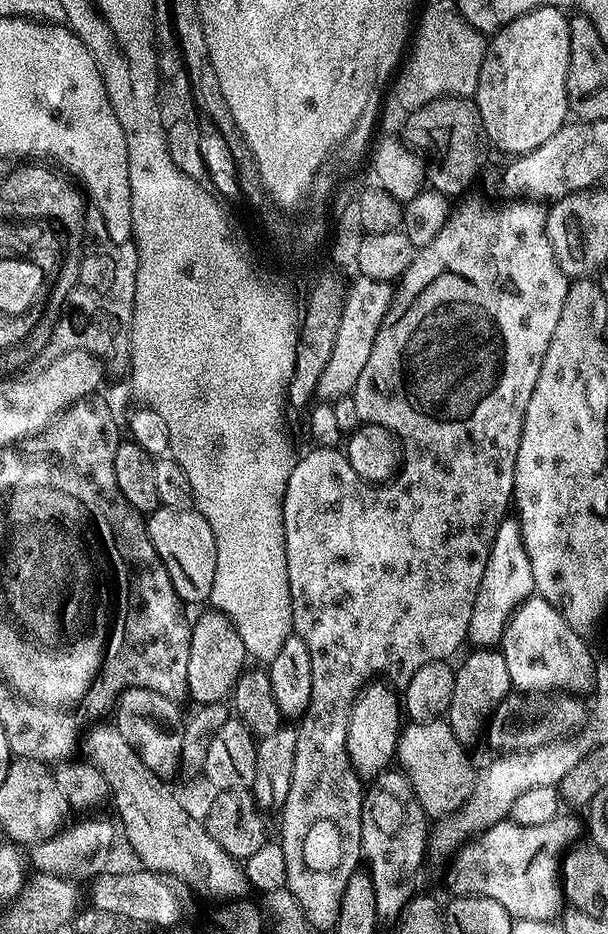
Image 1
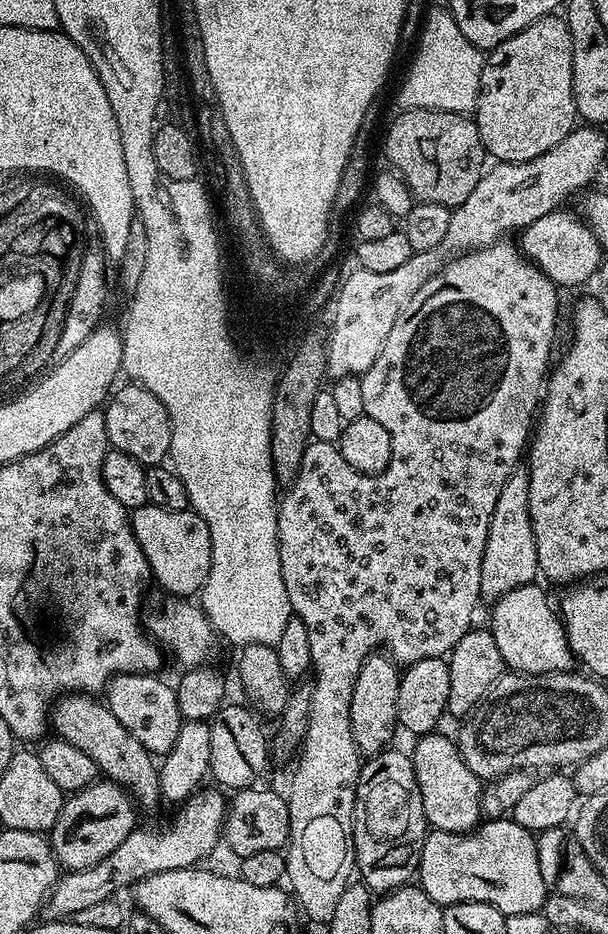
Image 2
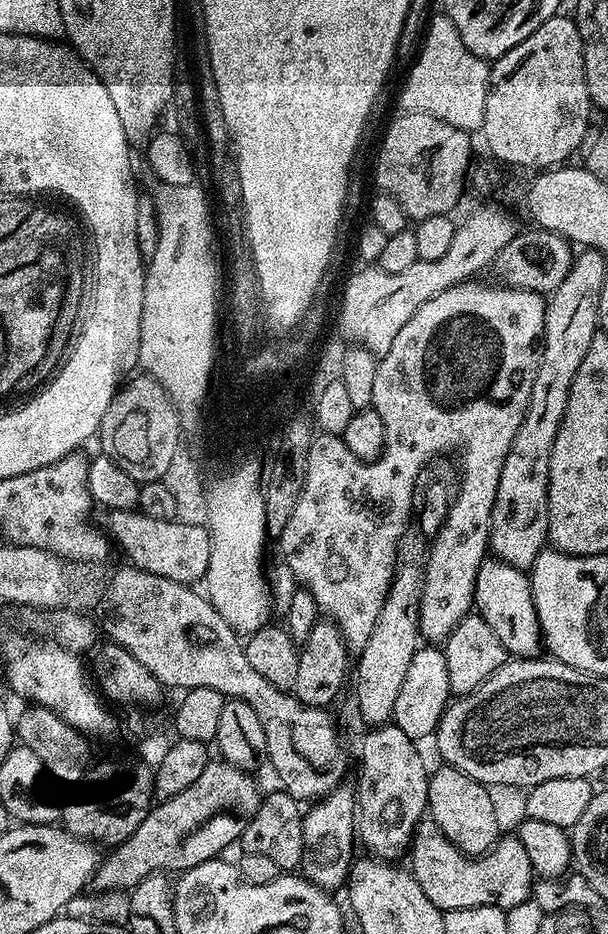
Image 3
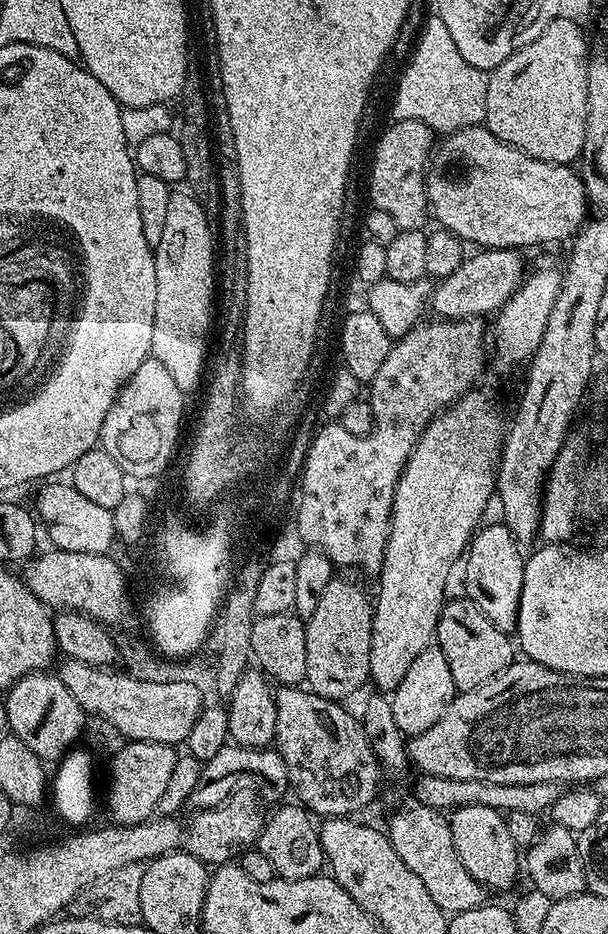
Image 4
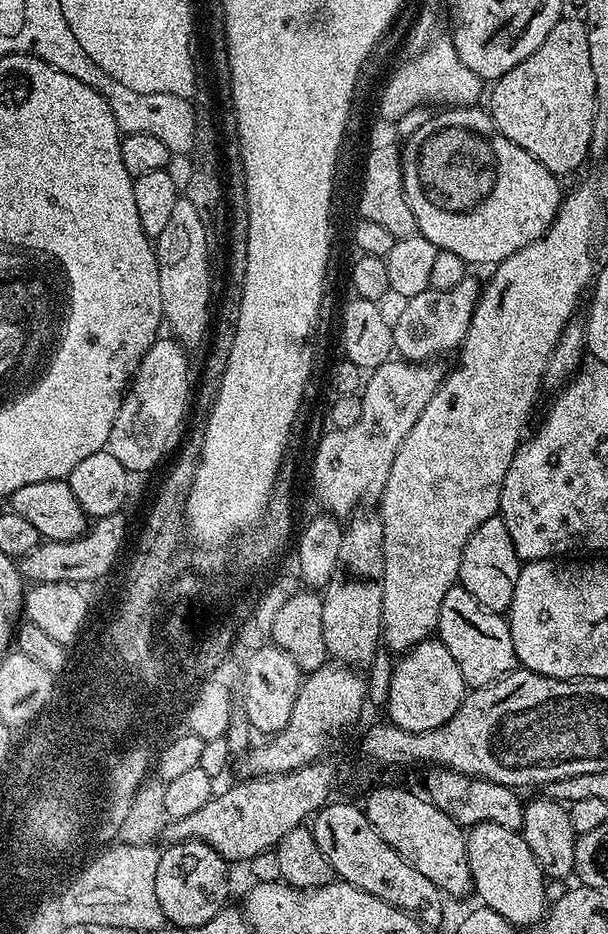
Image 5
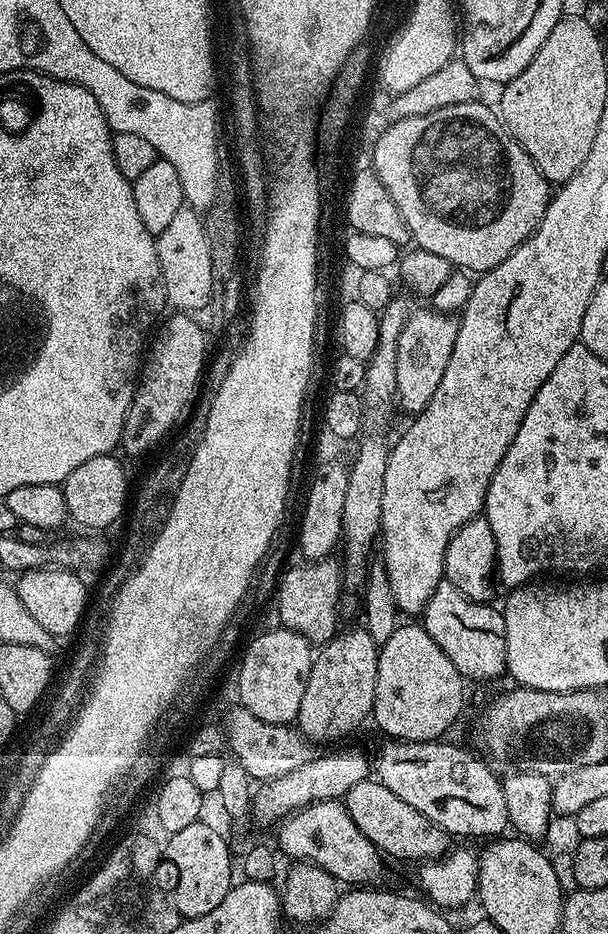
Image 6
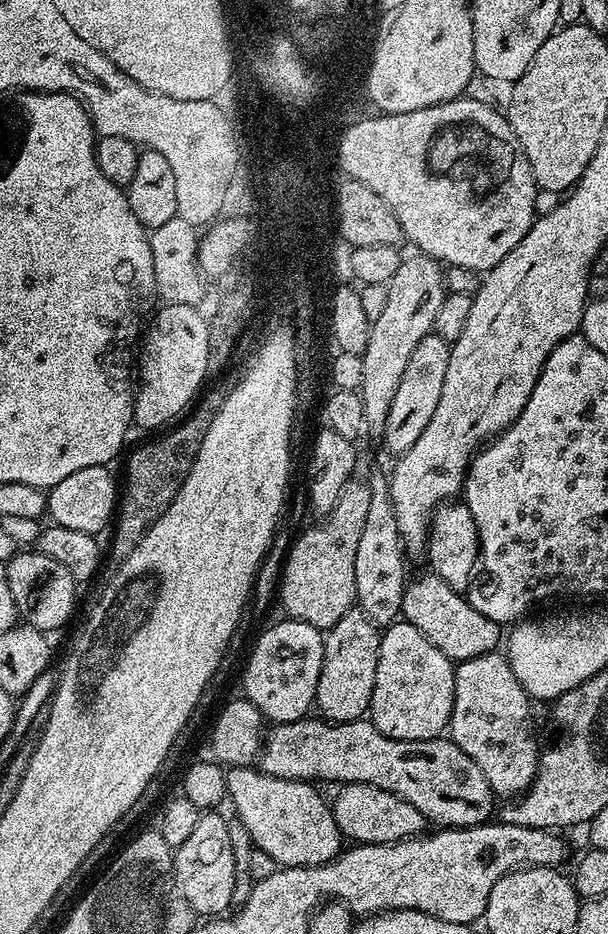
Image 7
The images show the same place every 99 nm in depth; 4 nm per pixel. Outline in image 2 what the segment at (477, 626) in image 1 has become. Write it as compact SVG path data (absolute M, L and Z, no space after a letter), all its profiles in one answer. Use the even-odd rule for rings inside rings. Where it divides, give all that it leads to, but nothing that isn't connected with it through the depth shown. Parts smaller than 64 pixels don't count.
M517 470L502 486L502 494L498 494L498 506L494 506L494 518L490 518L490 534L486 538L486 550L482 554L482 582L480 595L485 601L495 602L505 592L514 590L523 584L533 583L537 579L540 567L538 566L538 550L534 538L534 526L530 522L530 482L527 471Z

